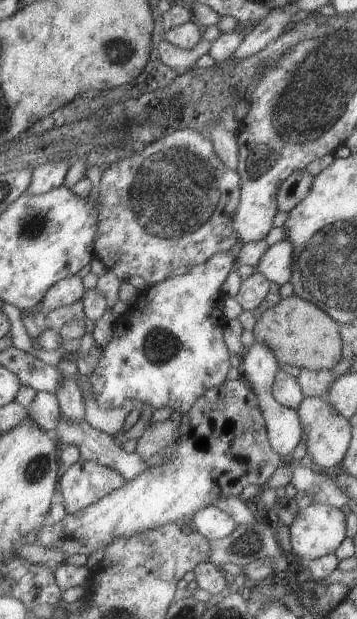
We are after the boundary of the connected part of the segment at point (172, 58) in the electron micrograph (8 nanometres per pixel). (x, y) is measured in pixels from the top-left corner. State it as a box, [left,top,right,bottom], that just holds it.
[158,39,211,73]

